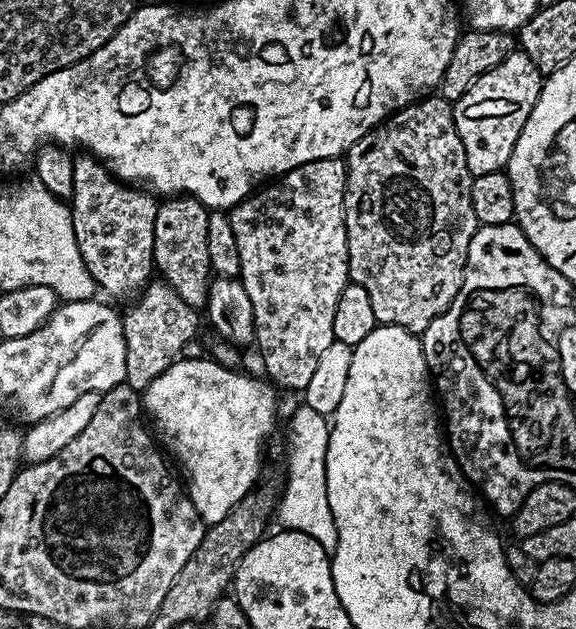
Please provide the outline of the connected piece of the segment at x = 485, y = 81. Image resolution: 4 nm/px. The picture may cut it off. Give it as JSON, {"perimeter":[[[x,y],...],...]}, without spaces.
{"perimeter":[[[513,51],[506,59],[502,59],[502,63],[498,63],[498,67],[494,67],[494,71],[486,71],[486,75],[478,78],[470,87],[470,91],[466,91],[466,95],[462,95],[462,99],[458,99],[453,104],[454,123],[462,139],[462,147],[466,147],[466,163],[473,177],[498,173],[507,166],[510,155],[514,151],[514,143],[518,143],[518,135],[522,127],[526,127],[526,119],[530,119],[530,111],[534,111],[534,103],[540,94],[541,84],[540,69],[534,67],[534,63],[530,63],[530,59],[524,53]]]}

